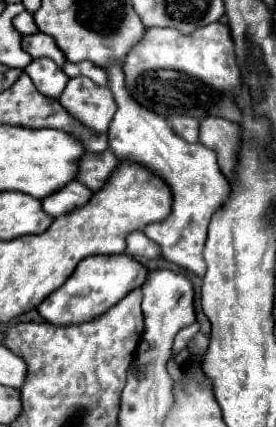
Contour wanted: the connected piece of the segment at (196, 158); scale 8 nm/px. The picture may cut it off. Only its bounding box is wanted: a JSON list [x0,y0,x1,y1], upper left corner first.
[104,60,230,276]

